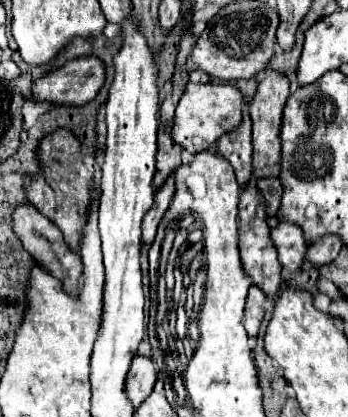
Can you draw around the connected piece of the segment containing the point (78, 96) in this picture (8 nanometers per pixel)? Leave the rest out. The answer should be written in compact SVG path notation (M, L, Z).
M88 55L88 57L66 61L62 67L56 67L46 75L42 75L32 85L32 99L54 103L54 105L84 105L96 97L102 85L104 85L104 65L100 59Z

